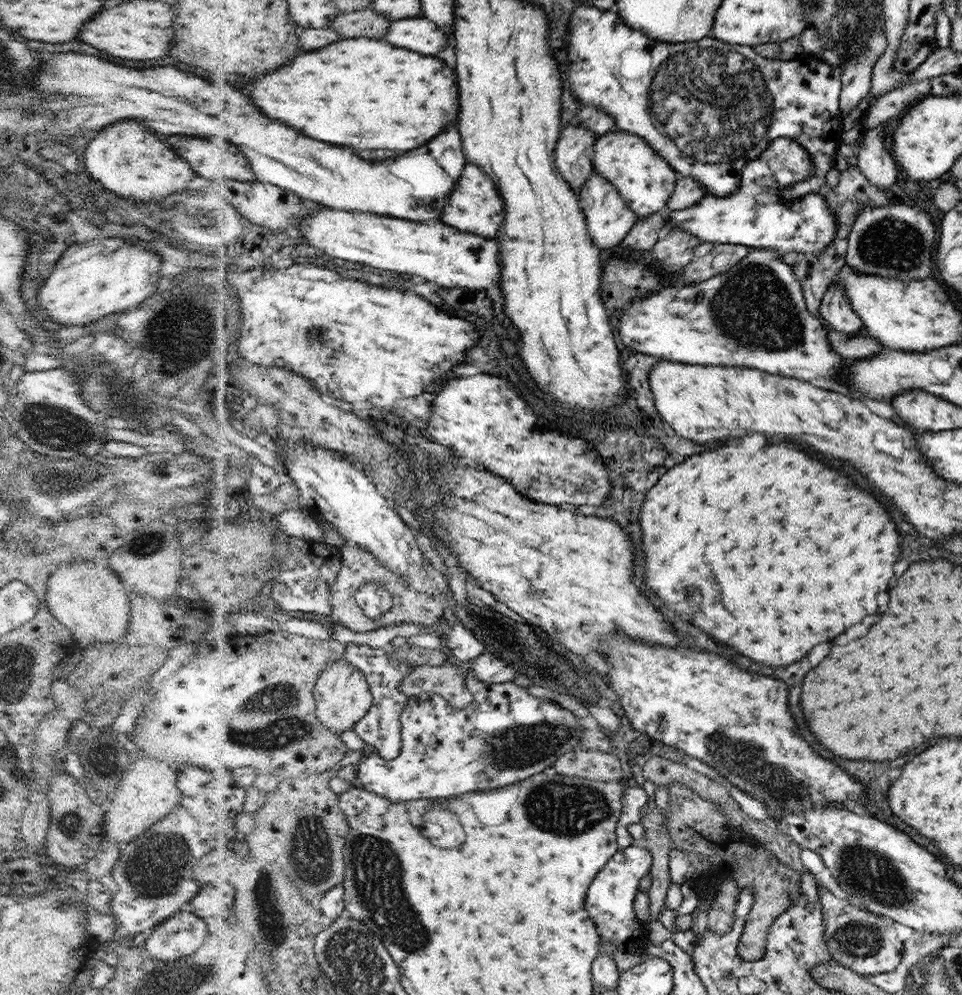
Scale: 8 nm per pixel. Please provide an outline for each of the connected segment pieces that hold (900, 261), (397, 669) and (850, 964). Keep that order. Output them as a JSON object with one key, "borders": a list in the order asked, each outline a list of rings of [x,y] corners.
{"borders":[[[[900,202],[864,206],[856,214],[848,242],[845,264],[860,273],[904,280],[937,278],[940,272],[936,260],[940,250],[940,224],[932,220],[932,212],[912,206],[912,202],[908,206]]],[[[366,644],[350,646],[348,648],[348,661],[368,674],[368,682],[375,693],[375,706],[368,712],[366,718],[356,724],[355,732],[368,744],[376,748],[384,759],[398,758],[402,754],[403,743],[403,714],[411,702],[411,697],[404,692],[404,679],[414,673],[416,666],[412,664],[400,664],[396,660],[388,658],[388,654],[382,649],[371,648]]],[[[817,884],[818,904],[824,904],[823,919],[826,921],[826,942],[835,958],[845,968],[860,975],[876,975],[894,972],[902,960],[902,942],[896,938],[892,925],[884,923],[882,918],[851,906],[848,901],[840,900]]]]}

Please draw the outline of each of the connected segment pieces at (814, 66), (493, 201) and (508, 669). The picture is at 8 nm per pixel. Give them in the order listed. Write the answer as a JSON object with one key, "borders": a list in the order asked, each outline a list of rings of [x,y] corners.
{"borders":[[[[579,2],[578,6],[575,6],[571,11],[569,19],[568,33],[566,33],[566,54],[568,54],[566,76],[568,76],[568,88],[570,88],[572,94],[582,104],[594,106],[594,108],[602,110],[604,114],[608,114],[614,120],[615,128],[618,128],[618,130],[624,130],[643,137],[660,157],[671,162],[672,168],[678,172],[679,176],[696,178],[702,184],[706,196],[727,197],[738,191],[740,184],[743,184],[743,173],[748,168],[748,163],[752,163],[752,160],[758,160],[775,139],[782,137],[792,138],[806,148],[806,151],[813,158],[814,174],[810,178],[806,178],[804,182],[800,182],[800,184],[780,189],[780,200],[792,202],[792,200],[802,198],[806,194],[816,194],[820,190],[820,186],[827,183],[827,174],[832,168],[836,167],[836,154],[838,154],[838,148],[840,148],[840,142],[842,142],[842,128],[840,126],[842,126],[843,109],[840,108],[840,95],[843,92],[843,82],[840,82],[840,72],[834,72],[836,68],[820,62],[822,58],[819,56],[804,56],[804,62],[800,62],[800,57],[792,60],[766,59],[756,54],[752,46],[728,44],[725,41],[716,40],[712,36],[676,44],[659,42],[640,32],[639,29],[633,29],[620,18],[618,13],[614,14],[611,11],[587,6],[582,2]]],[[[466,162],[464,174],[452,195],[452,200],[446,205],[441,221],[448,226],[460,228],[462,232],[490,238],[498,235],[503,228],[507,218],[505,210],[507,210],[505,201],[496,182],[484,172],[482,167]]],[[[489,651],[475,658],[468,668],[473,676],[487,684],[500,684],[513,681],[518,676],[516,668],[506,664],[502,658],[494,656]]]]}

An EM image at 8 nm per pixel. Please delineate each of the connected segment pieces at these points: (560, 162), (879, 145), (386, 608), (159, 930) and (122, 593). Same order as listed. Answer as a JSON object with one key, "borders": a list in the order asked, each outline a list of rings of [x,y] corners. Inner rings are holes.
{"borders":[[[[572,122],[560,136],[556,145],[556,164],[572,188],[579,189],[591,178],[596,138],[590,128]]],[[[878,122],[876,128],[868,129],[858,153],[857,166],[866,176],[868,182],[878,186],[880,190],[888,190],[898,180],[895,160],[884,148],[884,127],[887,122]]],[[[380,581],[365,584],[357,594],[357,600],[363,608],[364,616],[374,620],[388,614],[394,608],[394,594]]],[[[188,907],[158,923],[146,940],[143,951],[154,959],[180,961],[194,953],[208,936],[208,922],[204,922]]],[[[66,562],[49,576],[46,584],[47,613],[72,632],[75,649],[122,640],[130,624],[129,589],[107,565],[94,562]]]]}

